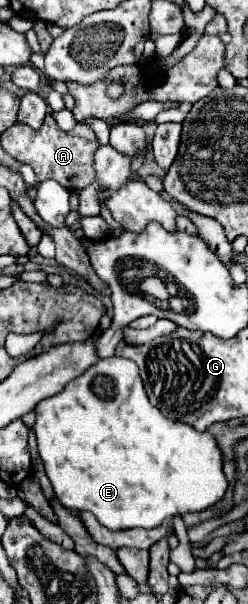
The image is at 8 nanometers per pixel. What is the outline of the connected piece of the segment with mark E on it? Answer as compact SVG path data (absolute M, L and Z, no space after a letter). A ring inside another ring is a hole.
M109 357L109 359L101 359L97 361L93 367L89 367L89 371L85 371L85 375L79 375L77 379L73 379L71 383L65 385L65 389L57 395L53 395L53 399L45 399L41 403L37 403L35 407L37 413L37 423L35 423L35 435L37 435L37 445L39 445L39 455L43 459L47 477L55 489L55 495L59 499L61 505L65 505L67 509L77 509L77 511L89 511L97 517L97 521L101 525L105 525L111 531L123 531L123 529L133 529L133 527L141 527L141 529L153 529L159 527L167 517L175 517L175 515L183 515L183 513L195 513L195 511L205 511L209 507L213 507L217 501L223 499L225 491L227 491L227 479L223 475L223 455L221 449L215 441L215 437L209 431L197 431L195 427L181 423L181 421L173 421L169 417L165 417L157 407L153 407L147 399L145 387L141 383L139 377L139 369L131 359L123 359L123 357Z

